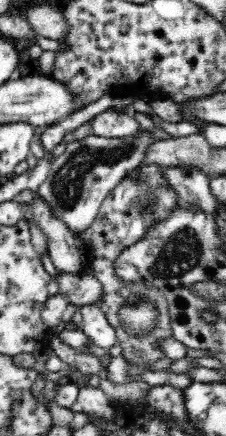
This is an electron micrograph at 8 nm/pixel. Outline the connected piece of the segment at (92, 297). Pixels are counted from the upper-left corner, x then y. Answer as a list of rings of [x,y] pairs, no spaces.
[[[61,273],[57,278],[60,285],[59,292],[68,299],[68,302],[78,307],[93,304],[101,293],[100,283],[88,274],[64,274]]]

